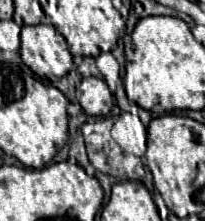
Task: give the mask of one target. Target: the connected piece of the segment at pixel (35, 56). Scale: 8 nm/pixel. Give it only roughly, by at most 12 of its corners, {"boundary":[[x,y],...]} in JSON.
{"boundary":[[47,24],[21,28],[23,64],[49,84],[73,68],[65,38]]}

